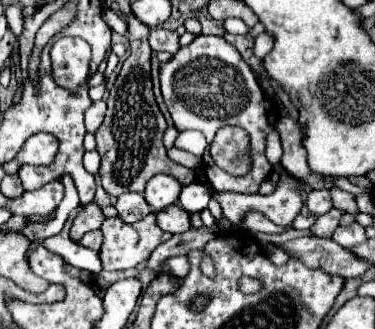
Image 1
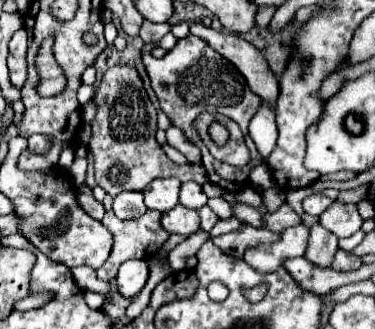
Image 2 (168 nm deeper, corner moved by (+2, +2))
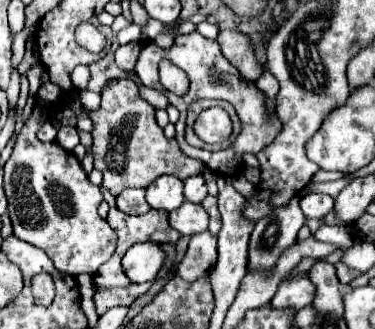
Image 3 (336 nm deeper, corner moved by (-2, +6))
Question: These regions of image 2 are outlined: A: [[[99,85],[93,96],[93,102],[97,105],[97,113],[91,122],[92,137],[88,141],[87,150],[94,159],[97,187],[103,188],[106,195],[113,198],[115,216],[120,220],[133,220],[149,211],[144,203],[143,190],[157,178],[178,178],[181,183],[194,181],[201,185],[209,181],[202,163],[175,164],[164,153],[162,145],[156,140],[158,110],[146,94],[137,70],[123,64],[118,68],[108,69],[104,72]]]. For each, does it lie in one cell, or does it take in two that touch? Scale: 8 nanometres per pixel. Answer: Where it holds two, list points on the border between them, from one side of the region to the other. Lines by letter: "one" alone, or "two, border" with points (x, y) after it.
A: two, border (142, 191), (125, 190), (112, 197)

